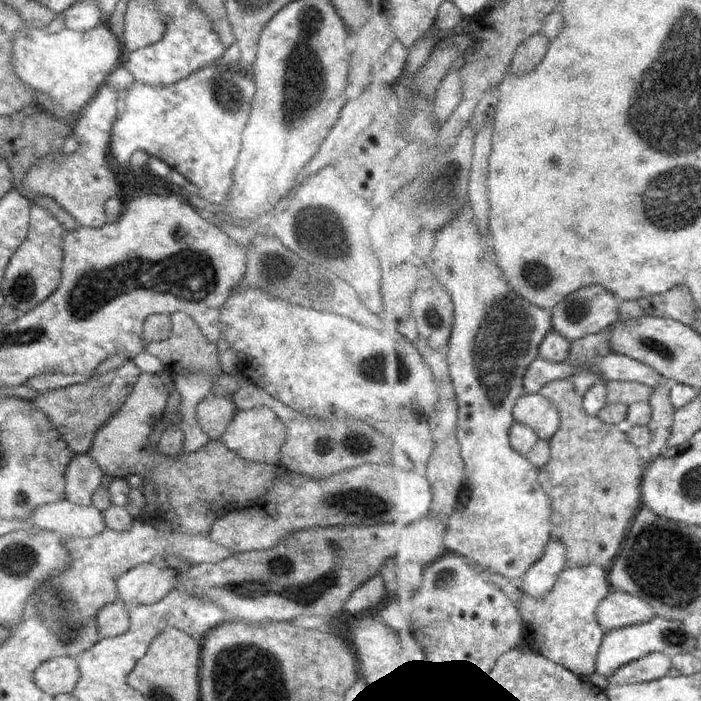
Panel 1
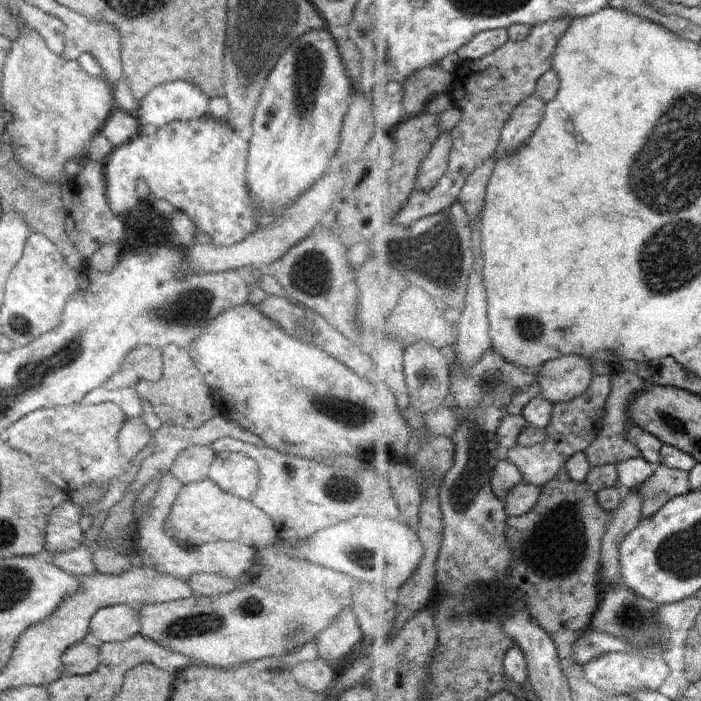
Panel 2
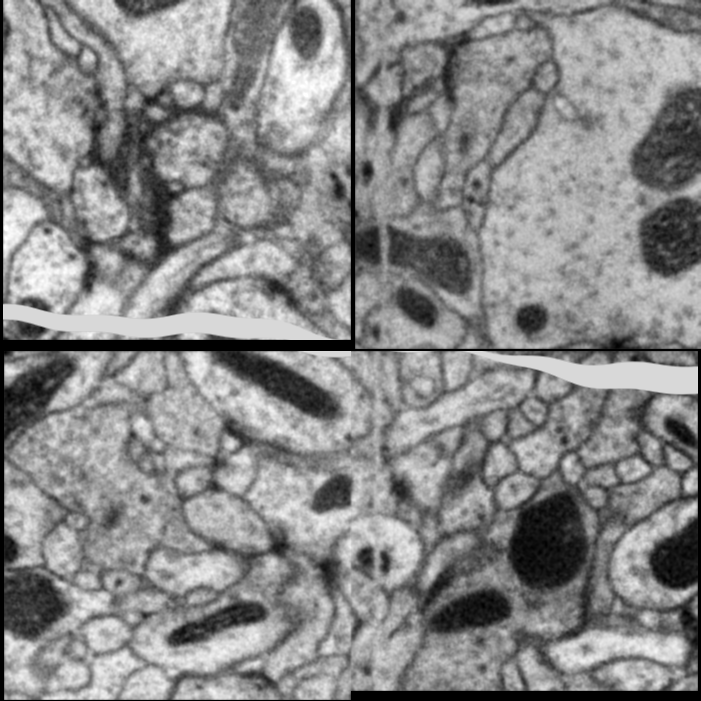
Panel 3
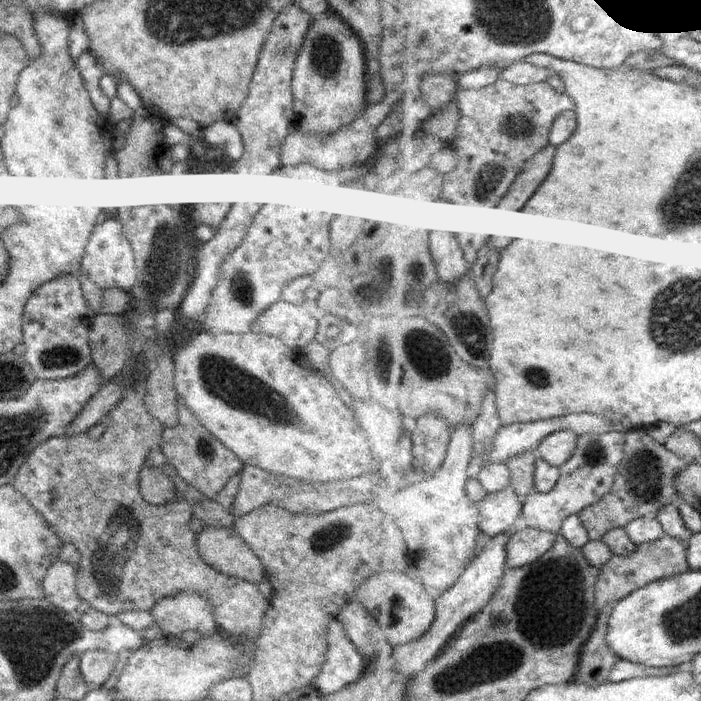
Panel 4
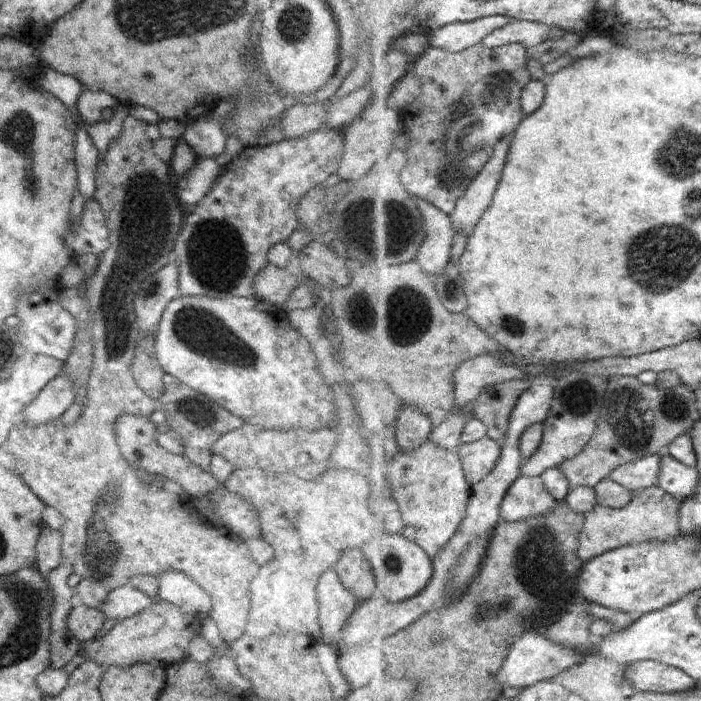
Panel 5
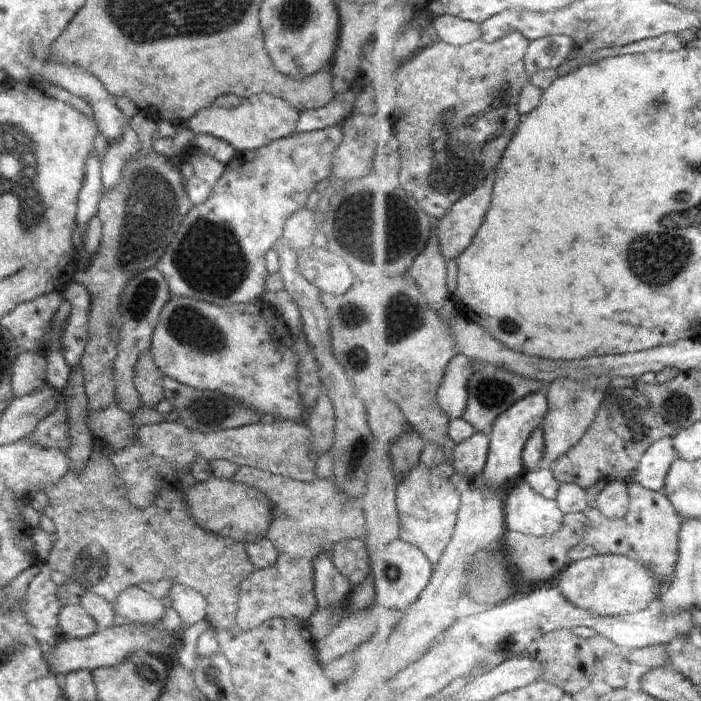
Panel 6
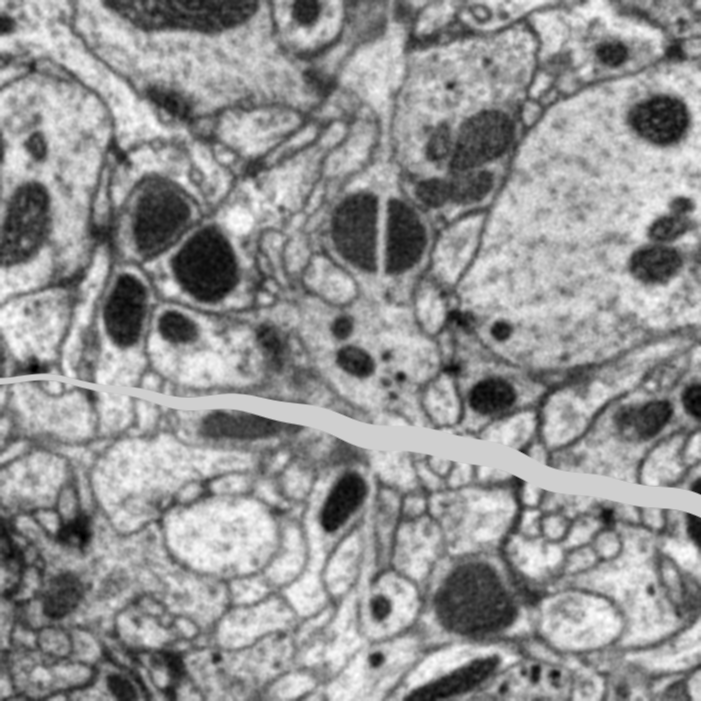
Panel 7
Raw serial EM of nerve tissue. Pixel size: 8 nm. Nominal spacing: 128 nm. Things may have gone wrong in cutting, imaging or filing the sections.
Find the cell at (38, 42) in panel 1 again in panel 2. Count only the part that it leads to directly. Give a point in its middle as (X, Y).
(58, 109)

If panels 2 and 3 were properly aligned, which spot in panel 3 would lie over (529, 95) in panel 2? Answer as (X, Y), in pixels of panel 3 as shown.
(534, 82)

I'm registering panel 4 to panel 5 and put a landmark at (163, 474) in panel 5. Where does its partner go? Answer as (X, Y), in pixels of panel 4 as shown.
(172, 512)

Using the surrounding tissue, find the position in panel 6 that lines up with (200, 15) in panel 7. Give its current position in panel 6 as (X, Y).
(190, 17)

